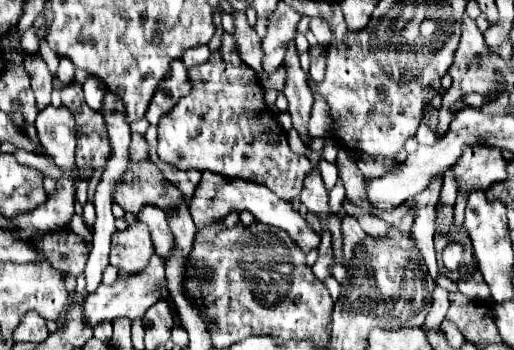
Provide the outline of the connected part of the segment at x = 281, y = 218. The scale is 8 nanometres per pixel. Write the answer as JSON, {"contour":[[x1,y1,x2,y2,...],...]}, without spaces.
{"contour":[[208,171,202,173,202,183,196,187,196,195,190,203,190,211,192,211,192,217,196,219,198,230,208,223,214,223,214,221,226,217,232,211,238,211,238,213,250,211,260,223,284,229,290,235,290,239,302,249,304,255,308,255,308,251,312,251,312,249,318,249,320,235,306,225,304,217,288,201,276,199,276,195,272,195,272,191,268,191,268,187,260,187,256,183,244,183,240,179,228,179,228,181,218,179,218,185,204,185,206,179,208,179]]}

